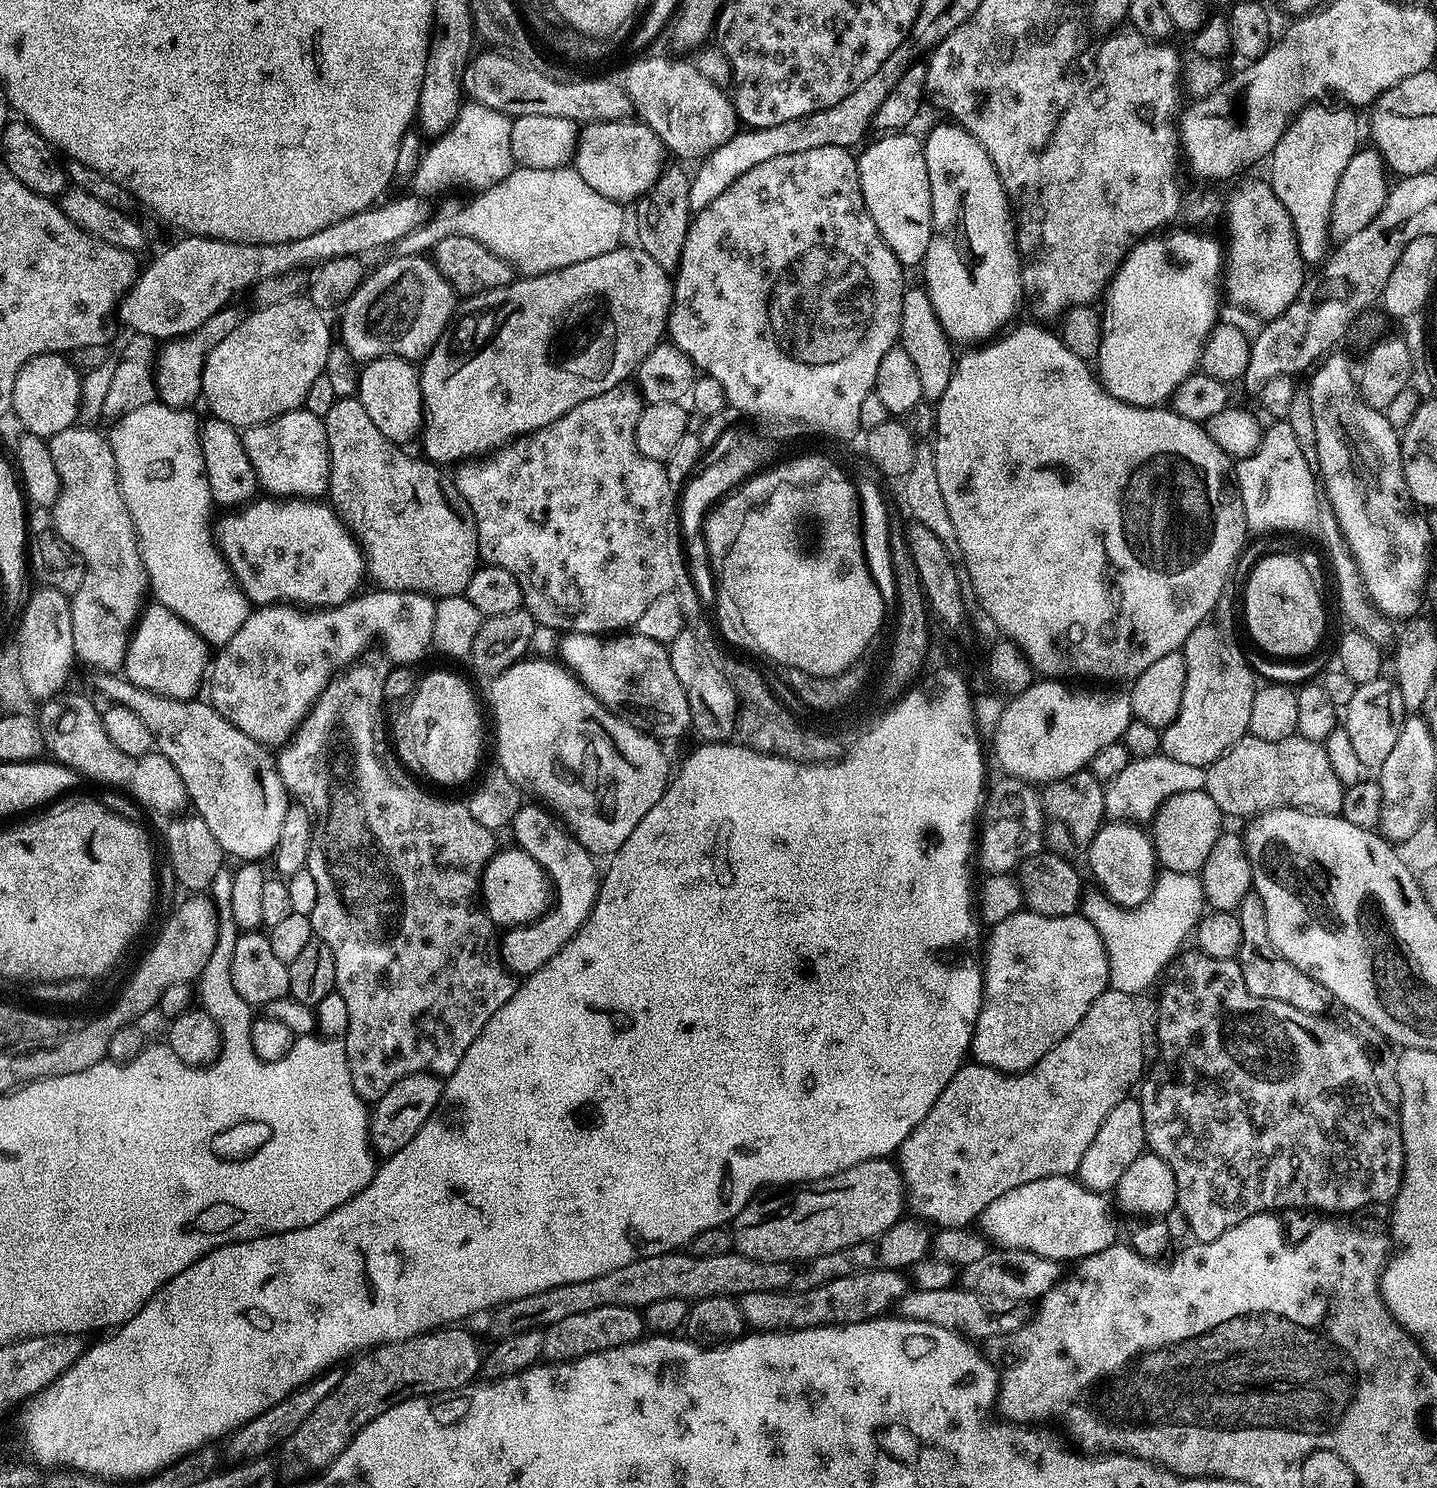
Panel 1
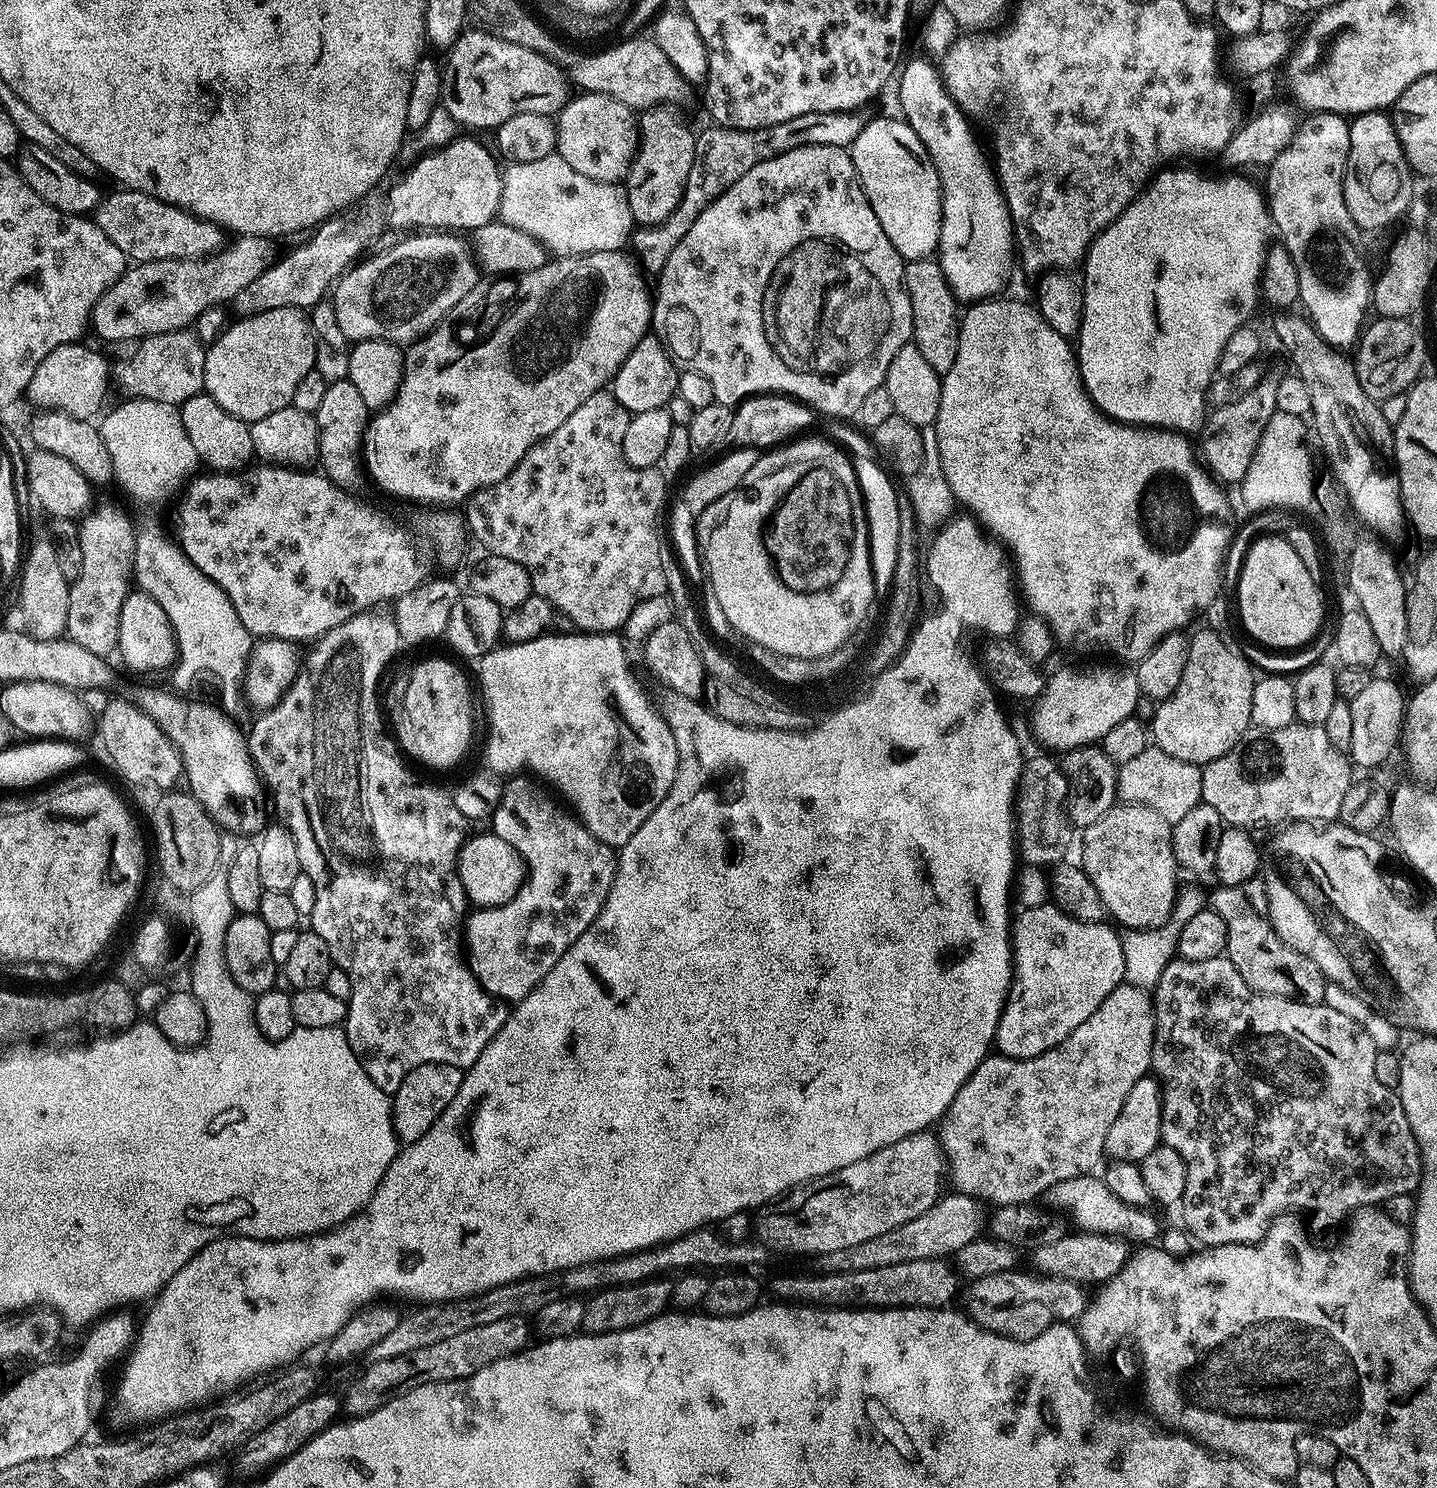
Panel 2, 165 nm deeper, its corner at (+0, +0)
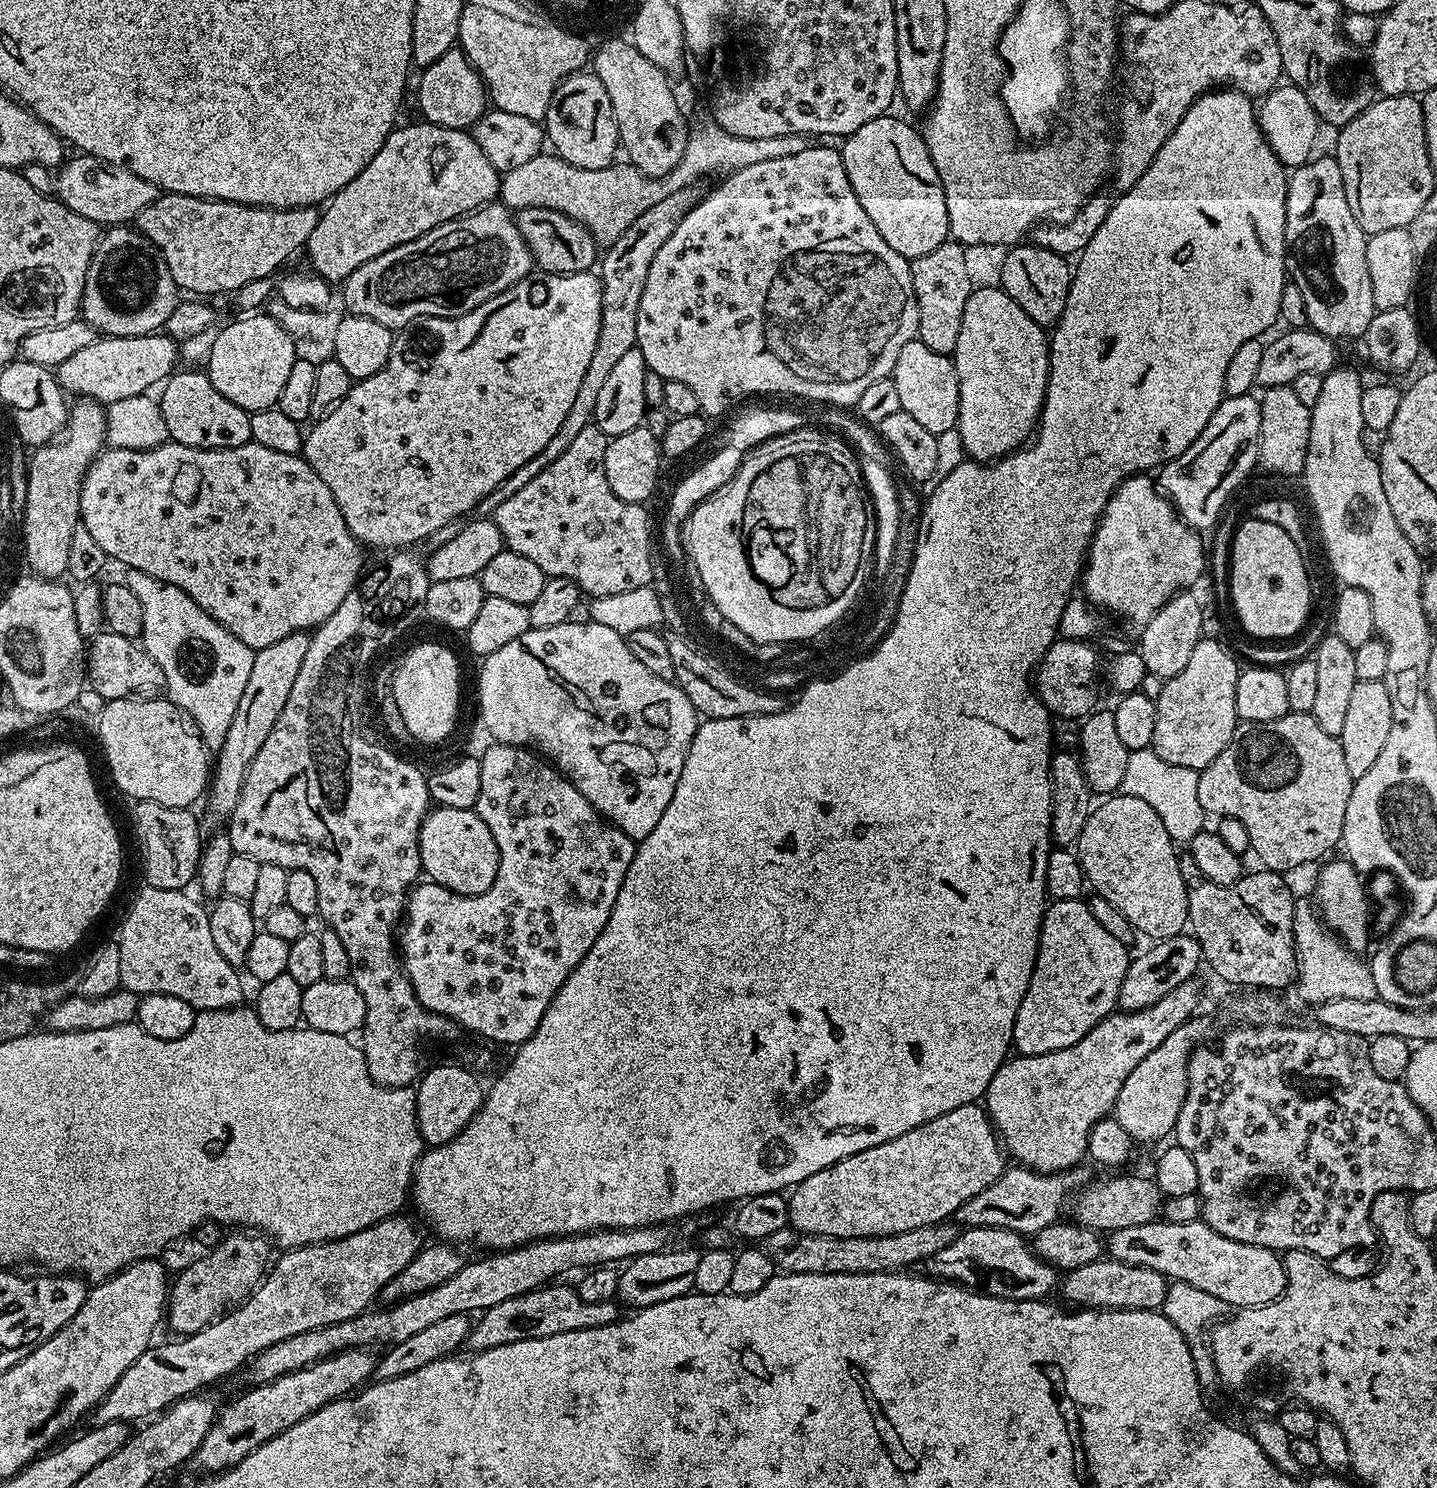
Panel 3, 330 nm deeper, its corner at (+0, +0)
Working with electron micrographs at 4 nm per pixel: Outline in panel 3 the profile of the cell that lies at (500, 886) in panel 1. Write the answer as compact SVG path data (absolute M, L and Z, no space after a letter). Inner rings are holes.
M433 807L420 827L420 865L427 879L451 892L475 894L490 890L498 874L500 855L490 826L471 808Z

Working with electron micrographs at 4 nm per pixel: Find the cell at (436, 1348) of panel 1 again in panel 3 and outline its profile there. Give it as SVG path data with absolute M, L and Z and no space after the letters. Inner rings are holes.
M552 1282L533 1292L510 1298L498 1306L487 1309L469 1334L466 1344L472 1352L490 1350L494 1346L506 1346L510 1342L522 1342L534 1338L546 1338L554 1334L566 1334L570 1330L597 1328L615 1324L621 1319L622 1308L616 1300L586 1302L575 1287L567 1288L564 1282Z

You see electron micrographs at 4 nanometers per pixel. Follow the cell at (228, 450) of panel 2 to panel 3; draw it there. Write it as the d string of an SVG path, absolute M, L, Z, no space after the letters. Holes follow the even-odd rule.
M173 371L163 385L164 393L158 396L162 418L166 418L169 441L191 448L237 448L249 443L252 439L250 413L242 410L242 406L234 406L226 394L218 394L207 371L180 371Z

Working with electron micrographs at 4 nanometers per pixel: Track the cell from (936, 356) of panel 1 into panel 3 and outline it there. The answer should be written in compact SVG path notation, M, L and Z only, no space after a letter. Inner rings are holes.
M946 242L938 246L938 250L930 250L930 254L922 254L922 258L911 261L912 285L914 298L918 302L917 337L930 350L938 350L938 354L952 356L958 346L958 330L962 330L962 314L966 310L966 302L972 293L968 271L965 269L965 245L959 242Z

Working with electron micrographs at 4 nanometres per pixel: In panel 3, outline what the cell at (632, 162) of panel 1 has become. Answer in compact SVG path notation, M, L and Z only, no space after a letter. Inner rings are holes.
M591 70L575 72L556 87L542 127L550 148L552 144L551 151L561 160L582 170L609 168L617 159L620 135L614 106L610 106L610 94L606 94L606 86L602 86L602 82Z

